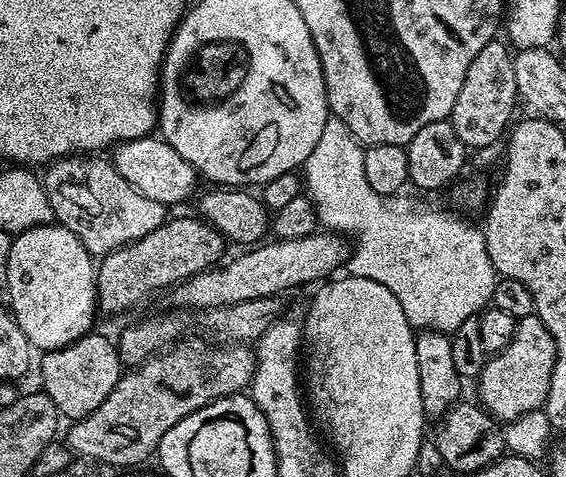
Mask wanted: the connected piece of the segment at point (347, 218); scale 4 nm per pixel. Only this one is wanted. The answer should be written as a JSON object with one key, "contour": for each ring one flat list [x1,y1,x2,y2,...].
{"contour":[[331,116,323,128,323,136,319,136,315,148,311,148,311,156,307,156,303,167,303,190,313,201,318,223,326,231,340,232,351,240,348,273,354,278,383,284,383,288,399,300,403,316,407,316,409,323,418,331,452,332,463,324,463,320,477,318,492,303,493,289,499,277,491,264,491,256,487,256,484,229,456,218,449,210,432,210,413,198,375,192,375,188,367,184,367,175,363,173,364,155,365,151,356,136,340,120]]}

